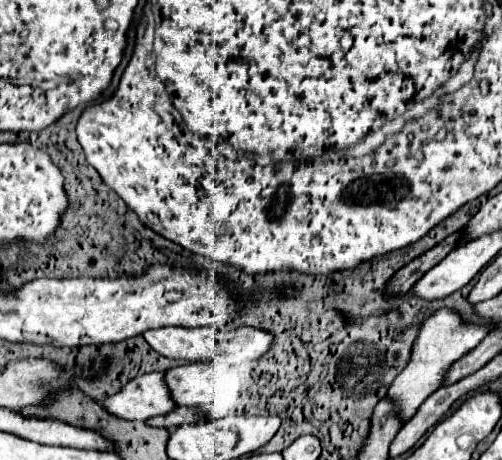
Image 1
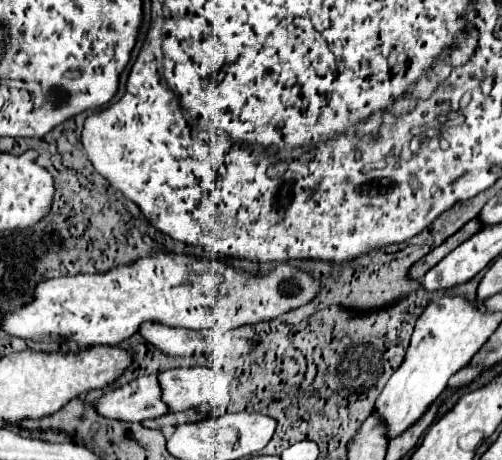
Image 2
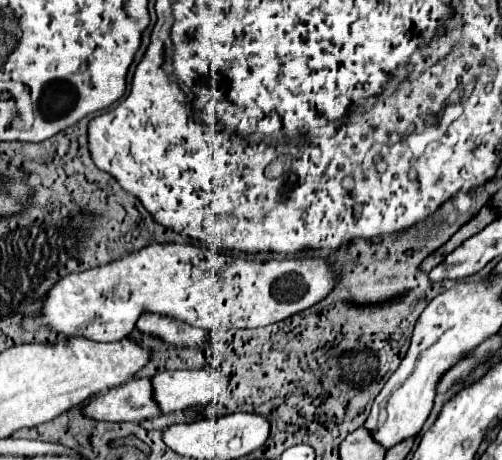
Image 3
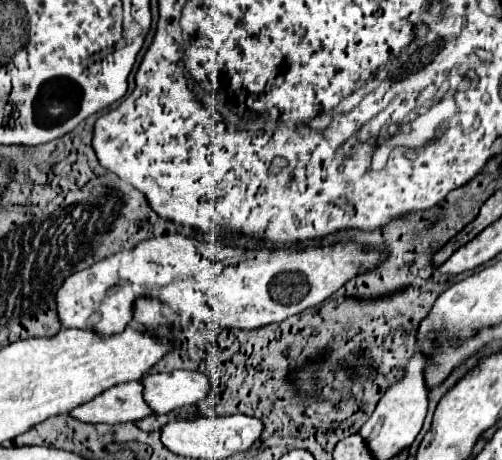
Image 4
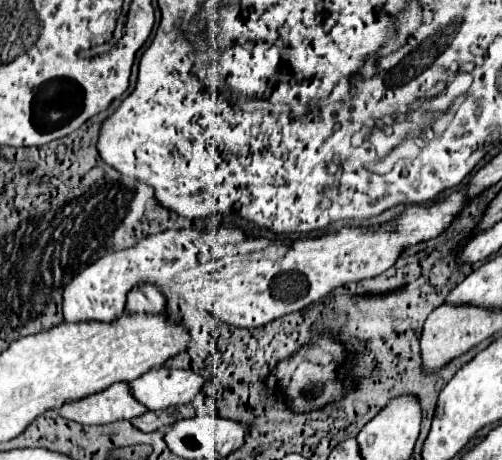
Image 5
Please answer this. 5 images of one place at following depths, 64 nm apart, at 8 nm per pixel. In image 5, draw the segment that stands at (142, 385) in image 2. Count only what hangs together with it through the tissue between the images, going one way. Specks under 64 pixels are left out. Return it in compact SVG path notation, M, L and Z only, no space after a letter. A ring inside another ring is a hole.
M126 382L112 384L88 400L78 400L76 404L66 404L60 408L60 416L80 422L80 424L112 424L118 420L132 420L146 414L148 408L140 404Z

